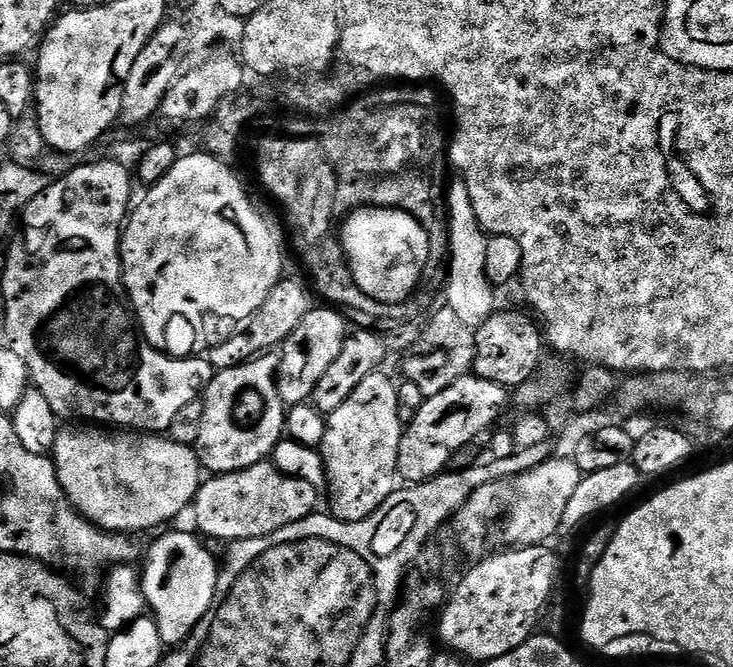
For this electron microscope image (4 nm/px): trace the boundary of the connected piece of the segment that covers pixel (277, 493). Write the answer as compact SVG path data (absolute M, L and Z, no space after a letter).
M270 462L255 464L241 472L216 474L208 479L196 491L194 509L199 531L209 541L262 538L305 520L317 511L315 486L300 476L282 474Z

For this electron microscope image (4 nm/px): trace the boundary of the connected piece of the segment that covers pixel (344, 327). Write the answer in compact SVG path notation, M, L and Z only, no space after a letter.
M314 306L310 314L298 325L298 330L290 334L290 338L282 346L279 353L280 365L276 371L278 394L284 399L285 405L309 403L318 386L322 382L322 374L330 370L330 365L338 354L342 354L344 342L350 335L350 327L344 321L345 313L332 306Z

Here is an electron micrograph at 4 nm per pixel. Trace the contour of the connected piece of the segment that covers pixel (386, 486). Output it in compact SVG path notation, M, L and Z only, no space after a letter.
M387 371L371 372L358 385L358 390L338 406L338 410L327 413L326 434L322 451L324 451L324 468L328 471L328 488L332 491L331 515L342 522L358 522L370 518L374 510L390 498L398 488L398 450L404 436L405 425L400 418L400 389L397 381L387 376Z

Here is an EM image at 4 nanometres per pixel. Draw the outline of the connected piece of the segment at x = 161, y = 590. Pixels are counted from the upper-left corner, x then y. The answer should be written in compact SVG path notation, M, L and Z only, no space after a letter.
M168 532L158 537L149 550L147 548L142 560L144 568L140 572L140 585L151 619L159 626L165 646L183 645L191 637L188 635L192 628L205 623L216 603L220 577L218 560L212 557L211 550L207 548L209 545L199 535L196 536L188 532Z

